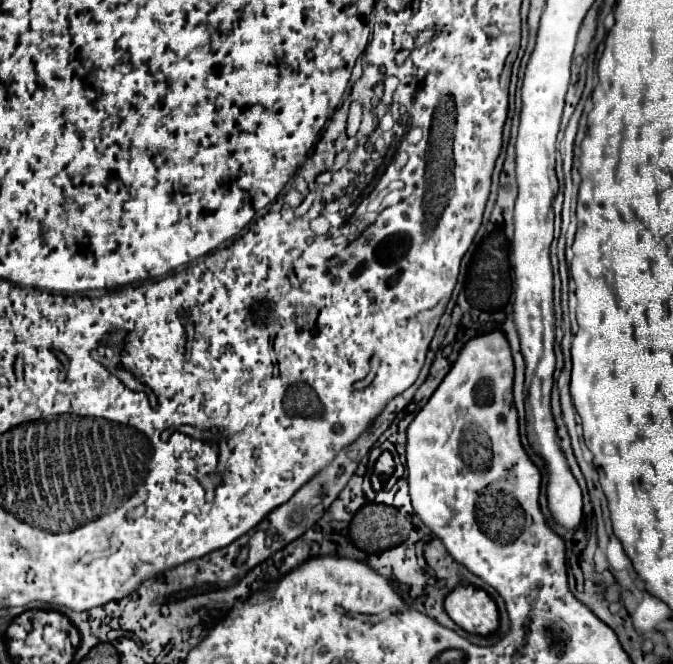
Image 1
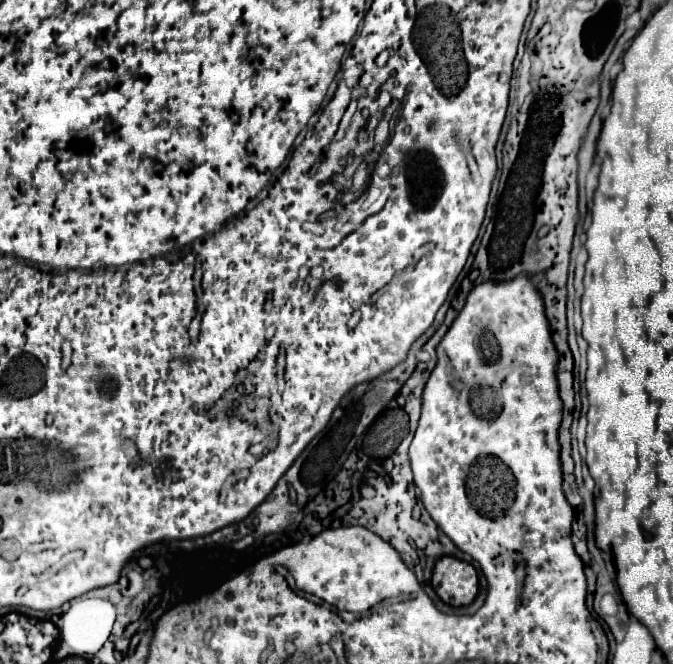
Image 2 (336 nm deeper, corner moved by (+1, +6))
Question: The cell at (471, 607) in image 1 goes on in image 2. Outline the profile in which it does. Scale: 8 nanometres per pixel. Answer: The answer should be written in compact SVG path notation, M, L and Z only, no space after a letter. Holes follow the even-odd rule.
M444 556L434 568L432 586L442 602L454 608L468 606L478 596L478 572L468 562Z

